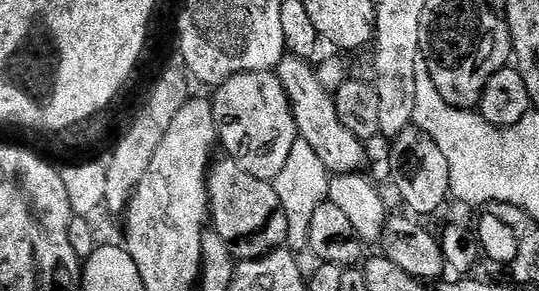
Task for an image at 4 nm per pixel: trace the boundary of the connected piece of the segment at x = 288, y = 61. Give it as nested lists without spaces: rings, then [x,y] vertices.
[[[284,53],[280,60],[277,73],[281,84],[287,93],[287,99],[291,105],[291,111],[295,117],[295,129],[298,137],[303,138],[309,144],[311,151],[325,164],[327,173],[358,174],[364,169],[367,162],[368,147],[345,124],[341,124],[341,116],[337,116],[335,99],[332,91],[319,79],[319,71],[305,58]]]

